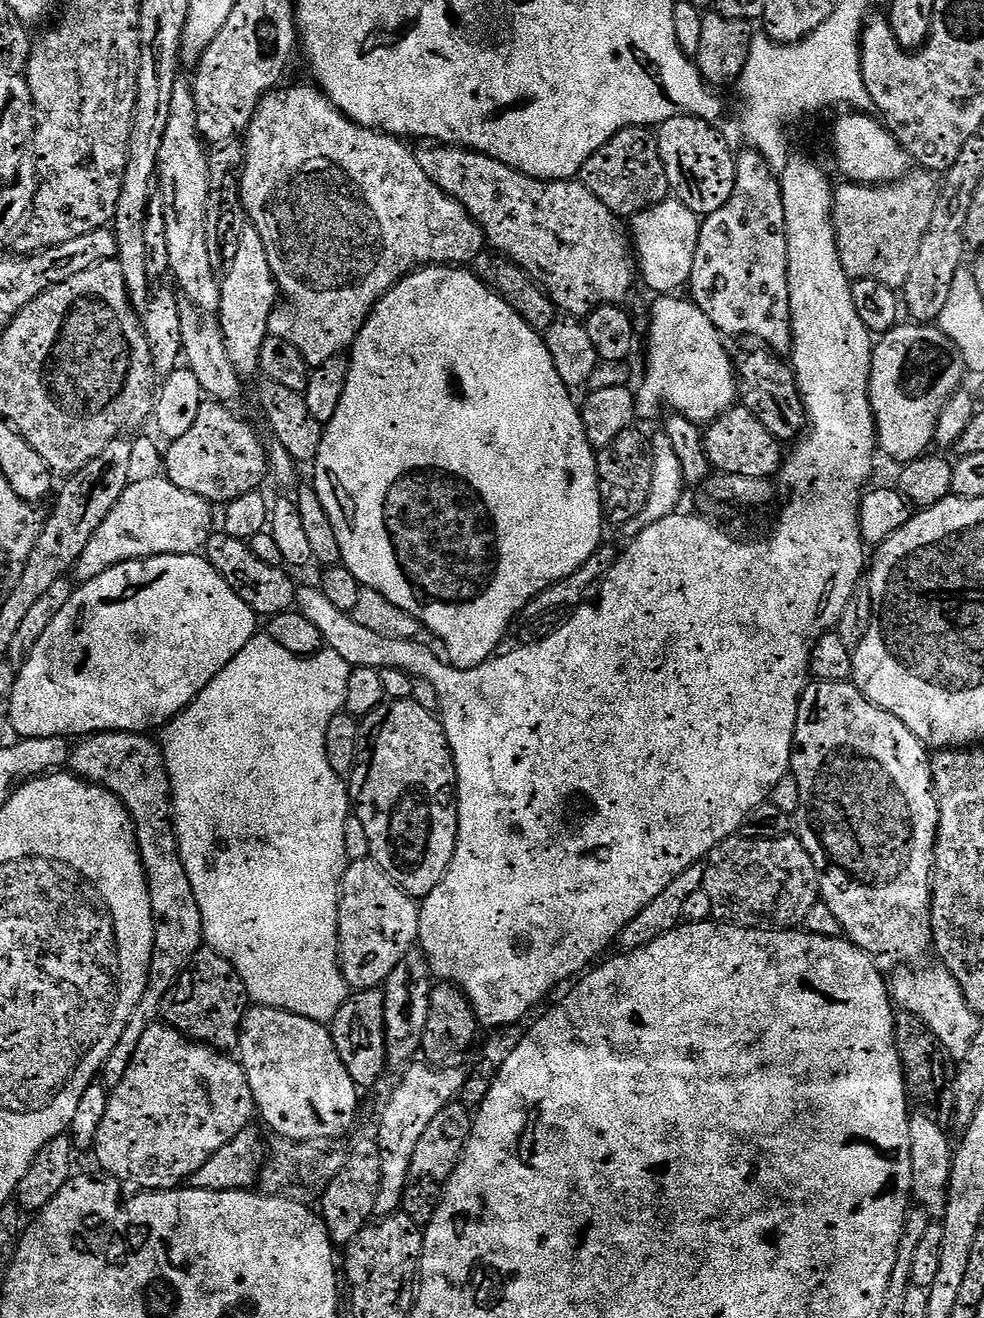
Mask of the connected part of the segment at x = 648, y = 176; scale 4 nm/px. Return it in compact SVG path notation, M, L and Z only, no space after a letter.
M647 127L642 128L624 128L602 150L598 150L582 166L578 177L579 183L594 193L607 208L618 217L631 218L637 216L642 210L654 206L658 202L669 199L670 189L664 163L660 157L660 142L655 135L652 136Z

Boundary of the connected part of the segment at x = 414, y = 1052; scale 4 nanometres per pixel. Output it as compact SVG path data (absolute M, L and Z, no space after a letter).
M418 946L390 970L382 985L384 993L384 1045L388 1055L388 1064L403 1069L413 1063L420 1052L422 1034L426 1034L426 1018L430 1015L430 994L434 987L434 977L428 969L428 958Z

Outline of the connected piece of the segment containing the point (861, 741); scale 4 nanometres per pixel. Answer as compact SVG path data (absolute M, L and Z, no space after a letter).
M851 682L809 683L800 696L798 718L792 743L790 774L798 782L800 805L794 817L794 832L814 862L820 879L822 904L832 911L840 923L839 931L862 949L881 970L899 970L915 965L932 948L932 862L936 855L936 835L940 812L936 808L936 794L932 787L932 761L929 749L894 714L874 706Z

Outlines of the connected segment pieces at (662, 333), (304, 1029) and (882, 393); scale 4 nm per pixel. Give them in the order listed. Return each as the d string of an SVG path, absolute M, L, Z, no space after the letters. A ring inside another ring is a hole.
M664 294L652 304L652 312L647 317L646 332L648 332L648 369L644 372L644 381L640 384L640 392L635 393L636 414L642 421L652 420L660 411L664 404L673 413L679 414L691 420L697 426L707 425L713 420L717 420L723 412L728 411L737 403L738 393L736 390L736 370L734 360L728 357L728 352L724 349L725 337L702 314L698 305L693 304L691 299L684 298L676 294Z
M249 1007L240 1027L238 1059L250 1082L259 1119L261 1116L280 1138L324 1142L327 1136L344 1136L351 1130L361 1093L342 1066L332 1033L325 1025L286 1010Z
M904 322L899 326L891 328L890 331L883 333L875 341L872 349L872 365L870 366L870 386L868 387L868 393L870 394L870 406L872 407L872 413L876 419L876 442L881 453L884 452L892 460L897 460L900 466L905 466L911 463L912 460L916 460L925 455L933 447L933 440L935 438L935 427L938 426L939 415L942 414L942 410L947 403L950 402L953 395L956 392L961 391L962 385L960 384L966 377L966 369L962 354L956 351L956 346L947 334L940 331L936 326L929 326L926 324L918 324L913 322Z

